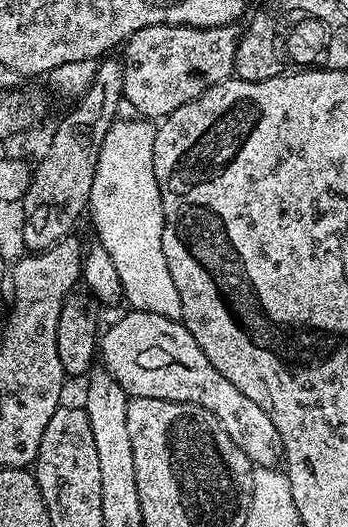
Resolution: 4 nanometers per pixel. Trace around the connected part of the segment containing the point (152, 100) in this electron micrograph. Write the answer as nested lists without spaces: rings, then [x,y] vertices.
[[[239,24],[219,25],[200,29],[196,25],[151,25],[142,27],[129,35],[123,42],[122,60],[124,63],[123,100],[137,109],[144,119],[163,119],[168,117],[182,103],[190,103],[190,99],[198,99],[202,91],[214,87],[218,83],[229,80],[236,67],[236,52],[242,36]]]

